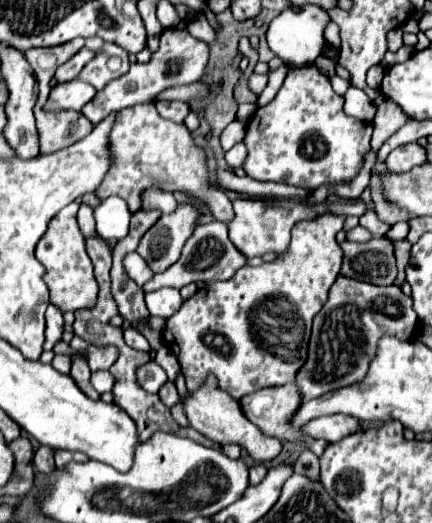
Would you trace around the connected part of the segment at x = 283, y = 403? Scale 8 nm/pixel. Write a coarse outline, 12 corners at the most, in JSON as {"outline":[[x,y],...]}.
{"outline":[[294,384],[258,390],[240,400],[264,434],[302,444],[322,456],[329,442],[292,426],[302,404]]}

